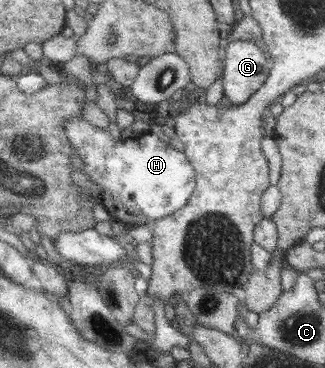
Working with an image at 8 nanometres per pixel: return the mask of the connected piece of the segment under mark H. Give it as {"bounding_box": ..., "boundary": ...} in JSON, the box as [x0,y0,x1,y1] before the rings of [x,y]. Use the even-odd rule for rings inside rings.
{"bounding_box":[66,118,195,228],"boundary":[[[73,118],[67,124],[66,133],[86,163],[84,172],[103,188],[106,210],[120,224],[152,228],[159,219],[183,209],[195,191],[195,169],[186,154],[171,147],[157,134],[147,132],[134,138],[127,132],[117,142],[105,124],[93,126],[84,118]]]}

